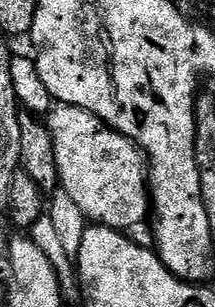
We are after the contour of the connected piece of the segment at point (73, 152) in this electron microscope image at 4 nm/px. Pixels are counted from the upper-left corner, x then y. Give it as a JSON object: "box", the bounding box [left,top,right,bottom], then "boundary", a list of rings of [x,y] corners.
{"box":[44,105,148,232],"boundary":[[[55,105],[44,121],[54,143],[54,163],[58,169],[60,188],[76,202],[80,211],[91,223],[106,226],[110,230],[130,232],[148,218],[148,166],[143,151],[129,138],[103,124],[95,114],[75,106]]]}

